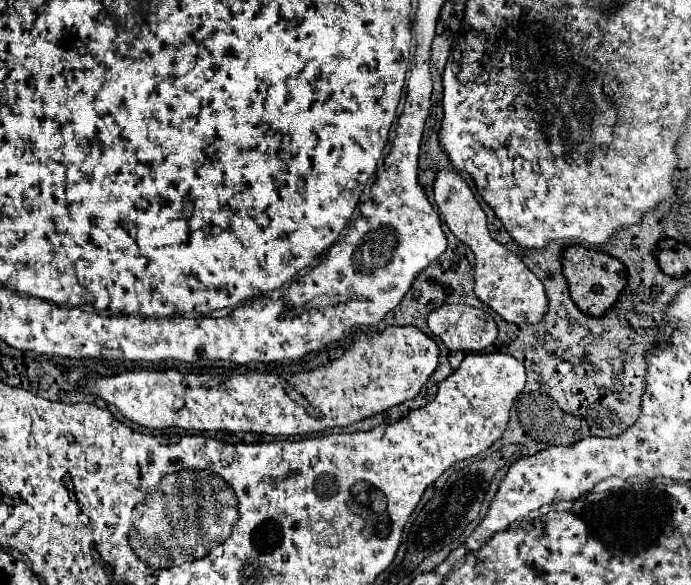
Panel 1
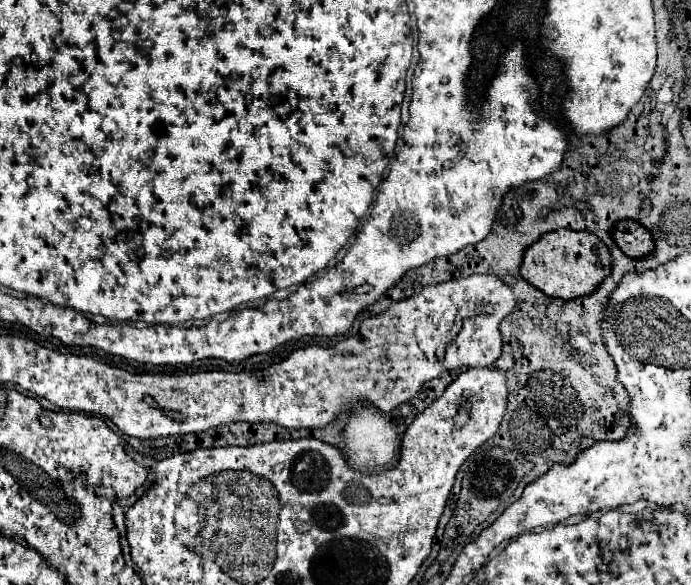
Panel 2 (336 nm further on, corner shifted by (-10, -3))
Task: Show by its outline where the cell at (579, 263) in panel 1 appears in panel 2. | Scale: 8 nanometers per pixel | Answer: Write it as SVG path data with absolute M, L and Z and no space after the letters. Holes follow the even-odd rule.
M555 230L543 234L535 244L525 250L521 264L521 276L545 292L547 296L573 300L579 296L593 294L599 284L611 274L611 252L607 246L591 232L573 232L573 230Z

